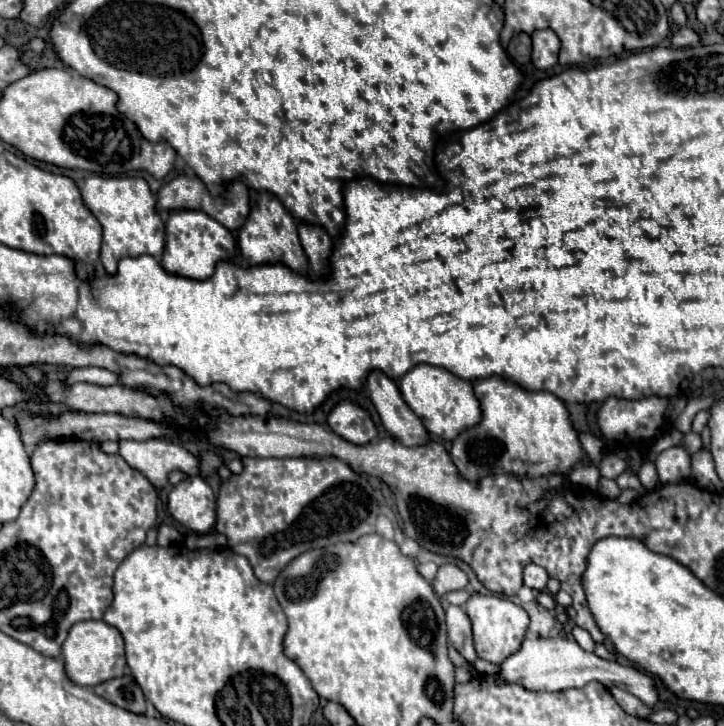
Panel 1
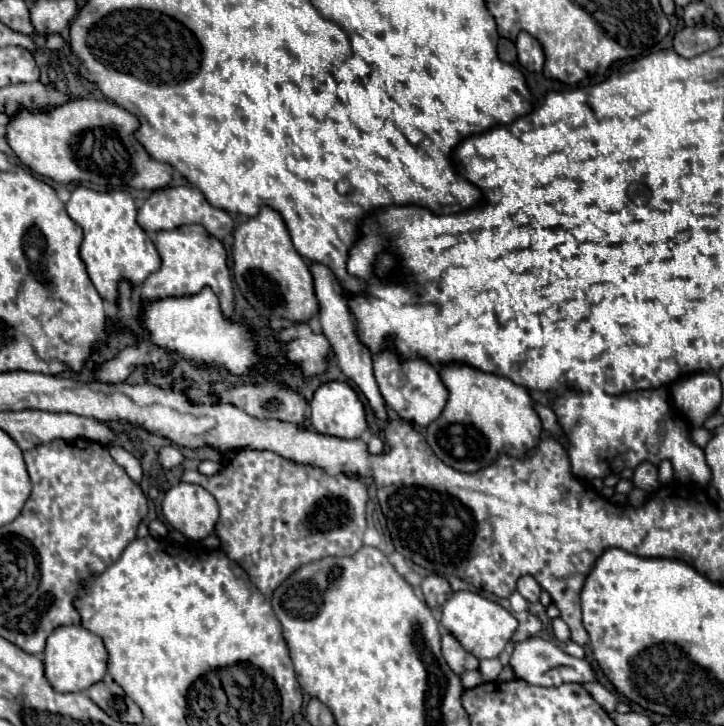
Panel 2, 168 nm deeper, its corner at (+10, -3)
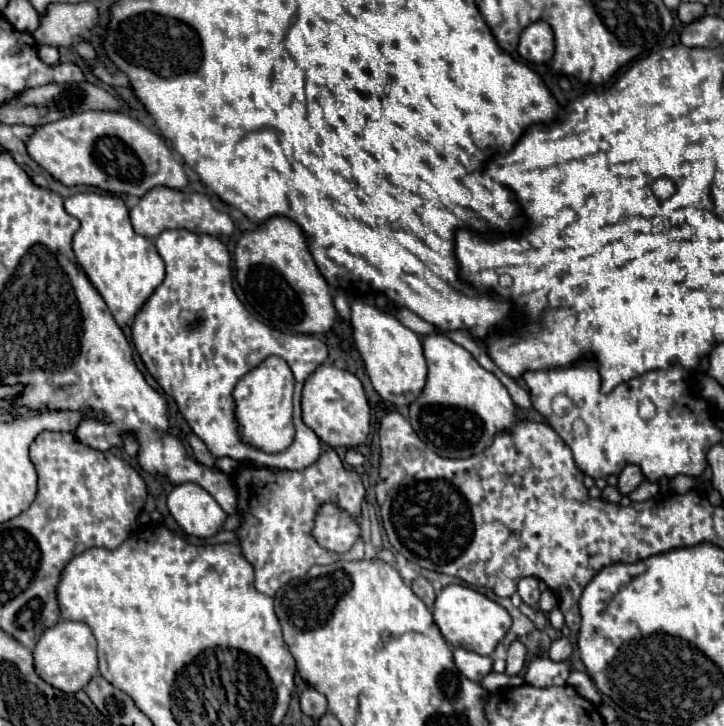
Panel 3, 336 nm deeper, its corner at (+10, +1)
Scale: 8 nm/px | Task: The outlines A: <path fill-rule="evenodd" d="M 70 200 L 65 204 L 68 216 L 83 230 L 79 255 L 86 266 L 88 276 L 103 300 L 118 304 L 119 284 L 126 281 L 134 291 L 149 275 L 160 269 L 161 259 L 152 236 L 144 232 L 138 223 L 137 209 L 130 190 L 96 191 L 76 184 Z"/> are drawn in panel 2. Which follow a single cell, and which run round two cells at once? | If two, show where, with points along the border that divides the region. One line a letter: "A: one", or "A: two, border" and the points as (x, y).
A: one

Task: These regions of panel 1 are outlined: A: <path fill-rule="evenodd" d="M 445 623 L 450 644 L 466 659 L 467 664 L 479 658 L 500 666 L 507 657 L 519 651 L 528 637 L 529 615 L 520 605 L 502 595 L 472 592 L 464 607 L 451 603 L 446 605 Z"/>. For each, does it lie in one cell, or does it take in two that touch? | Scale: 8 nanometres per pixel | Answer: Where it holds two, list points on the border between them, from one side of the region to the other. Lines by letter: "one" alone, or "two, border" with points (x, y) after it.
A: two, border (464, 607), (469, 618), (473, 648), (477, 657)

